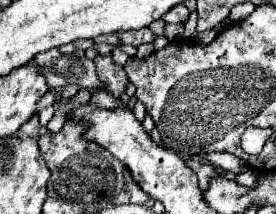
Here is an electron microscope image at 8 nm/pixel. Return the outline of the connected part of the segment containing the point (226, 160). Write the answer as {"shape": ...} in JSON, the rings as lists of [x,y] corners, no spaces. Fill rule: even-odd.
{"shape":[[[226,152],[206,154],[206,160],[212,162],[214,166],[218,166],[218,168],[222,168],[222,170],[226,170],[226,172],[234,172],[234,174],[242,174],[242,172],[248,170],[248,166],[246,166],[240,158],[232,156],[232,154],[226,154]]]}

